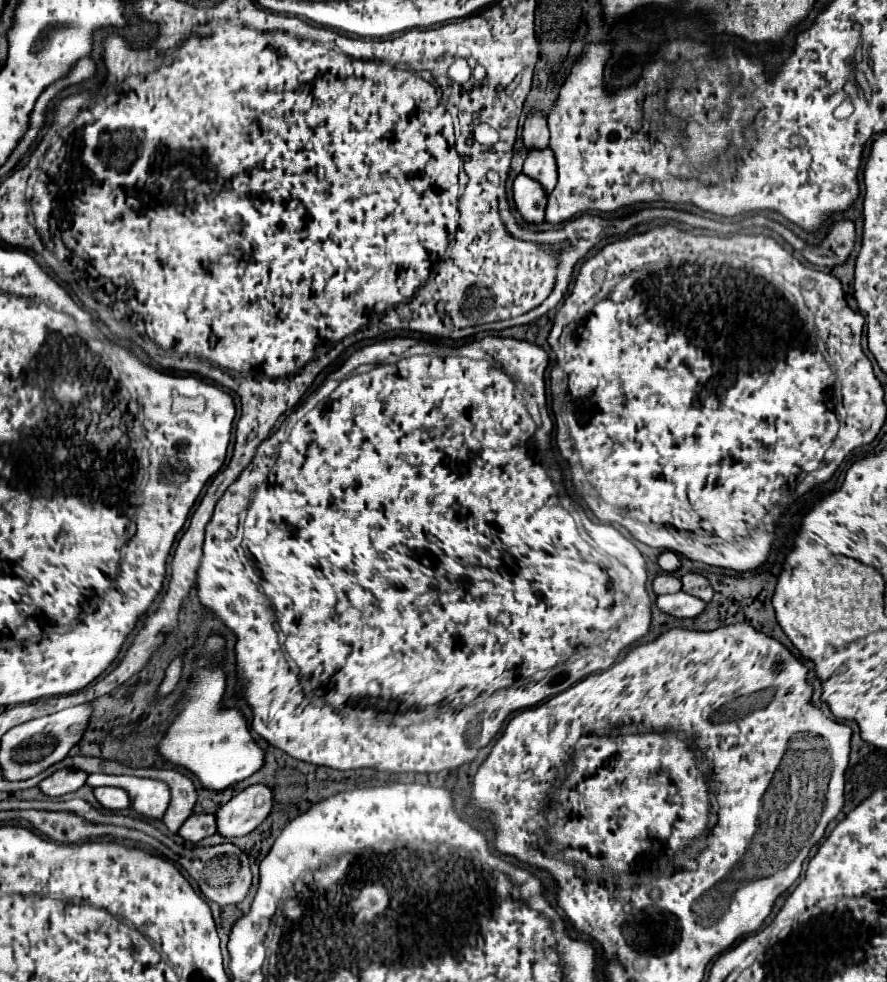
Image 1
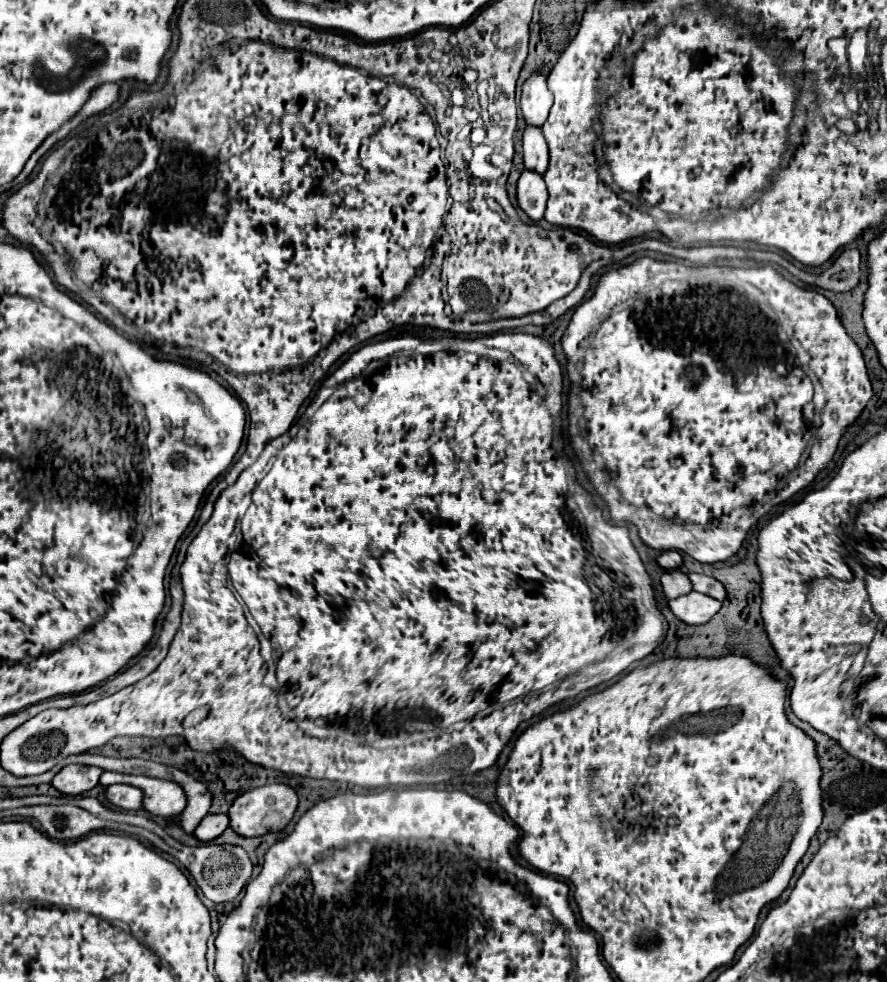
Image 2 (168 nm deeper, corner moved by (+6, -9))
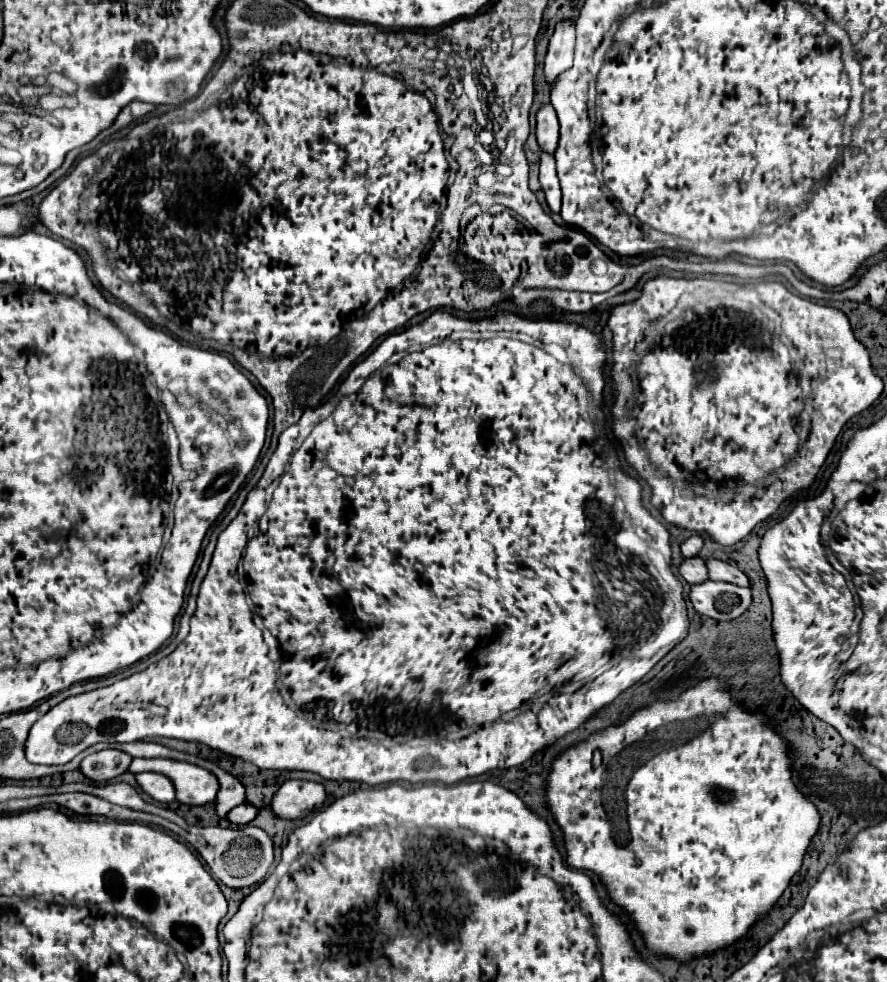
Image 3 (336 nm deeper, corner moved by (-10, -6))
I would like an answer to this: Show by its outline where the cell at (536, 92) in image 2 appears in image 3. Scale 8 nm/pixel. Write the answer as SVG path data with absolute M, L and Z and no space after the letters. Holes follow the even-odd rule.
M562 20L556 24L554 34L550 38L544 64L546 80L552 84L558 74L562 74L572 66L572 58L574 58L574 22Z

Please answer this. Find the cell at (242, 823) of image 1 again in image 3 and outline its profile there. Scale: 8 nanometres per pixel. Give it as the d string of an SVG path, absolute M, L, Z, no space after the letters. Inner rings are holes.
M288 780L280 786L270 806L278 818L306 818L316 812L326 800L326 790L320 782Z

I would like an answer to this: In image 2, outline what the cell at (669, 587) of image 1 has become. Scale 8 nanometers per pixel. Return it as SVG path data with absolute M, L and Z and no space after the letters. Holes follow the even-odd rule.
M670 571L670 573L664 573L662 575L662 589L664 589L664 595L668 599L676 599L676 597L682 597L686 595L688 591L692 591L692 585L688 581L688 577L680 571Z

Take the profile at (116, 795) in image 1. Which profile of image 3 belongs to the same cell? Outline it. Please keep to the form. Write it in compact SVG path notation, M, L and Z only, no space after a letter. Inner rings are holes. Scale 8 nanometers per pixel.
M140 772L136 776L138 784L142 786L142 790L146 794L150 794L154 800L158 802L172 802L176 800L176 790L174 790L174 784L168 776L164 774L156 774L156 772Z

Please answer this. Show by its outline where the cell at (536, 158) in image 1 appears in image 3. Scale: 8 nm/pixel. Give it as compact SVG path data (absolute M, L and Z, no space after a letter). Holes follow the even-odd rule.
M546 104L536 114L536 138L544 152L554 152L558 146L558 118L556 110Z

